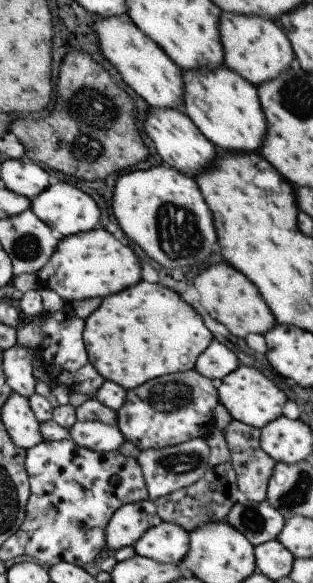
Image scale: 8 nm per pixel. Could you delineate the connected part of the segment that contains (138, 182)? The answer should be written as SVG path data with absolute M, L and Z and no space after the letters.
M155 165L119 176L113 186L111 211L120 230L163 267L188 267L203 263L215 241L213 219L194 178L167 165Z

